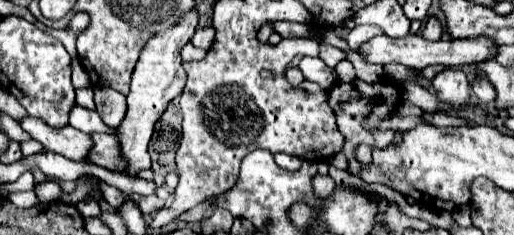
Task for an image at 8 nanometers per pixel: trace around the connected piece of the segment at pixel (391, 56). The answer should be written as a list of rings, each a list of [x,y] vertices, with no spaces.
[[[386,34],[376,36],[364,44],[360,44],[358,54],[362,60],[370,62],[370,64],[404,64],[404,66],[412,66],[412,68],[428,68],[428,66],[444,66],[444,68],[454,68],[454,66],[464,66],[464,64],[472,64],[472,62],[484,62],[494,58],[498,52],[498,44],[492,42],[490,38],[464,38],[464,40],[440,40],[440,42],[428,42],[426,38],[414,34],[414,36],[406,36],[406,38],[390,38]]]

